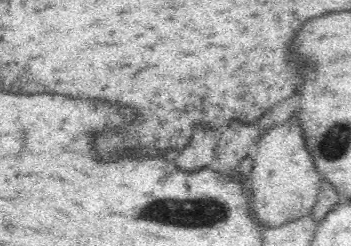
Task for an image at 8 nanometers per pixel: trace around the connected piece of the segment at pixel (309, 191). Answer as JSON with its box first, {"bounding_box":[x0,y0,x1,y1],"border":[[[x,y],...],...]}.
{"bounding_box":[247,115,322,227],"border":[[[292,115],[283,125],[274,124],[269,131],[263,132],[256,142],[257,157],[247,179],[251,177],[253,187],[253,215],[267,227],[279,227],[305,214],[311,214],[318,200],[322,177],[311,153],[305,147],[306,140],[299,123]]]}

